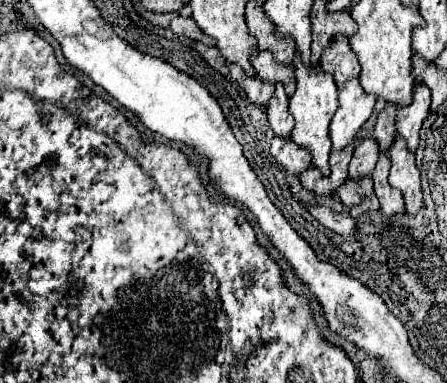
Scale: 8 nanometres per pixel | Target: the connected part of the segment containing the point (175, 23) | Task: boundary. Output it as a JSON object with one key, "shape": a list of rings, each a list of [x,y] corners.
{"shape":[[[175,17],[173,21],[171,21],[171,31],[175,31],[175,33],[183,33],[183,35],[187,35],[187,37],[191,37],[191,39],[195,39],[195,41],[203,41],[203,43],[207,43],[207,45],[213,45],[215,43],[215,39],[211,39],[211,37],[207,37],[199,27],[197,27],[197,23],[193,21],[193,17]]]}

